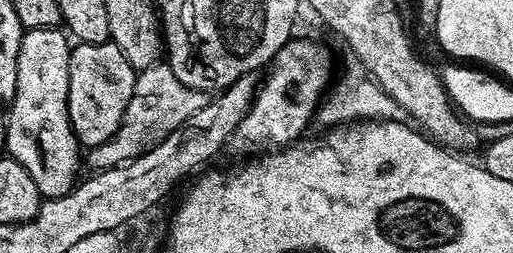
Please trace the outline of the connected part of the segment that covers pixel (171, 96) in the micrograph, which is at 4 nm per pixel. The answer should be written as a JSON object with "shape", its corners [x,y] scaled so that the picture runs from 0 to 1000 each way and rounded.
{"shape":[[[306,245],[290,269],[271,273],[257,383],[242,439],[242,478],[214,549],[187,585],[170,589],[170,660],[173,648],[179,672],[230,664],[236,648],[267,632],[318,561],[333,522],[347,514],[347,498],[363,482],[363,466],[386,451],[386,435],[394,435],[394,419],[402,419],[407,391],[404,360],[357,332],[326,249]]]}

